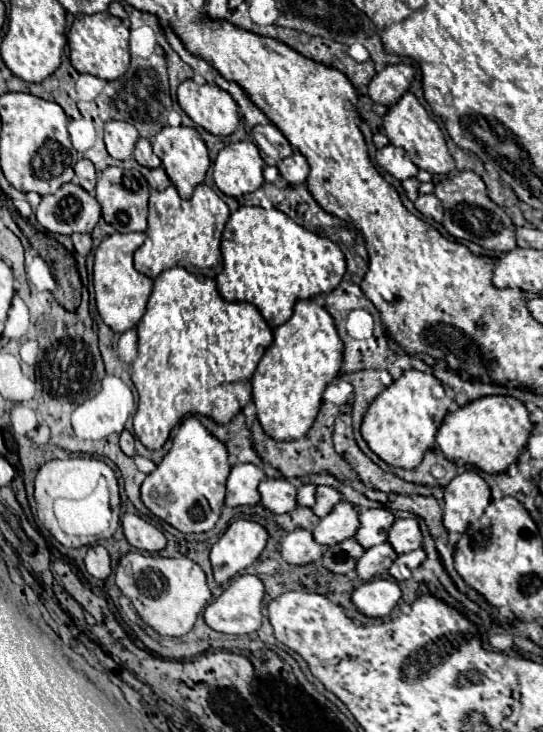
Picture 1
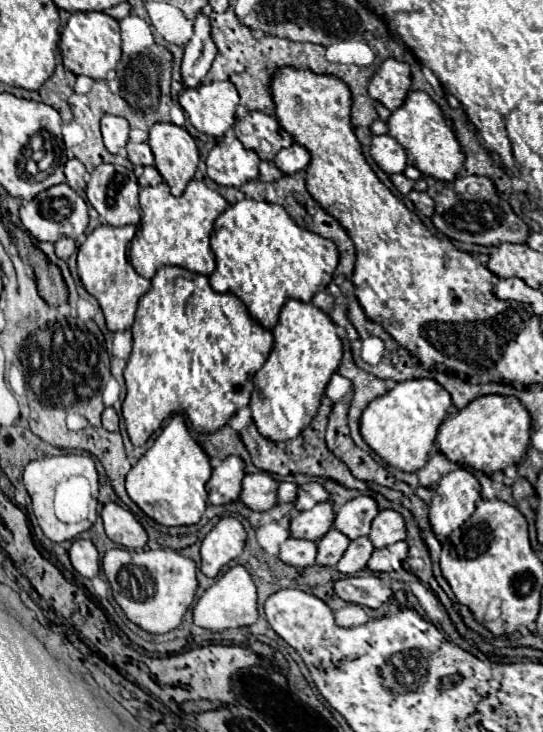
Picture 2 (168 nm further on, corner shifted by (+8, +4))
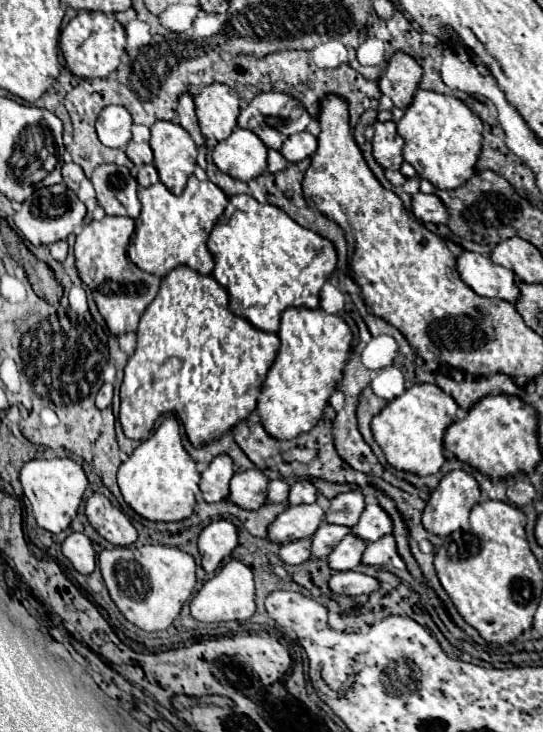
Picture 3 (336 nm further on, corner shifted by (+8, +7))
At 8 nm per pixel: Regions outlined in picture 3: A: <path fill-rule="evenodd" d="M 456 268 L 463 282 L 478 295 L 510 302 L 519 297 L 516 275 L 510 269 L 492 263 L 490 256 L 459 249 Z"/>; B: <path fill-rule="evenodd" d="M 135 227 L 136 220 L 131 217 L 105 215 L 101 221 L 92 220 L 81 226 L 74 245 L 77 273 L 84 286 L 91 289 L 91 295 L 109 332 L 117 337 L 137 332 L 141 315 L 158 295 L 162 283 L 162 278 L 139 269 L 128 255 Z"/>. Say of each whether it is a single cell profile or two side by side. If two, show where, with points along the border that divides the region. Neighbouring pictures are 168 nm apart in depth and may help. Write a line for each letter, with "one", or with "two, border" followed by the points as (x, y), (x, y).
A: one
B: one

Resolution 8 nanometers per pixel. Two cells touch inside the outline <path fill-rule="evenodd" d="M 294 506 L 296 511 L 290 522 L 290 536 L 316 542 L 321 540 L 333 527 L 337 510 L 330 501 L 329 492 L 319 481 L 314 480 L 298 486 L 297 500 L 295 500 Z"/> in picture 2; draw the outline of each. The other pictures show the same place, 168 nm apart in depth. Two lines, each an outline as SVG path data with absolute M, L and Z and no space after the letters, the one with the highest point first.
M311 481L302 486L298 486L297 500L294 506L296 511L310 510L319 502L330 501L330 494L319 481Z
M331 501L319 502L305 511L295 511L290 522L290 536L316 542L333 527L336 509Z

